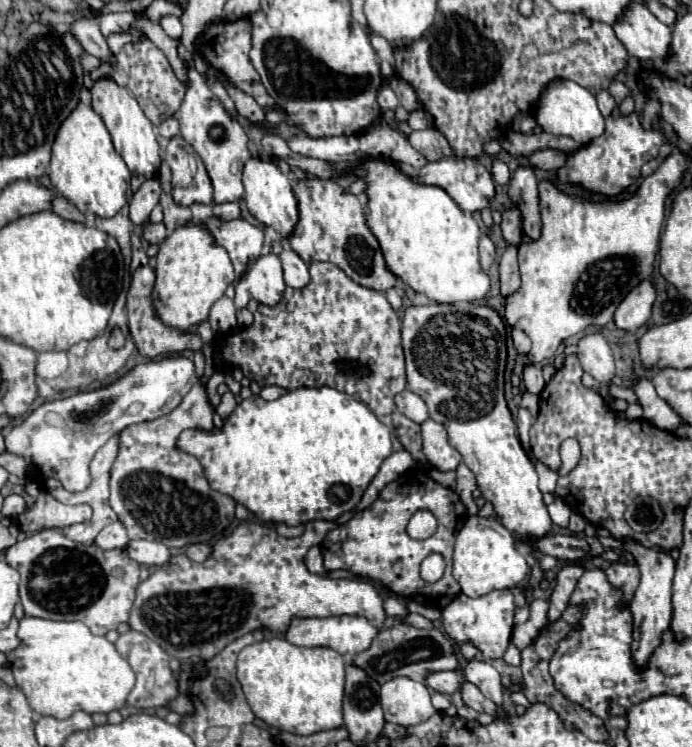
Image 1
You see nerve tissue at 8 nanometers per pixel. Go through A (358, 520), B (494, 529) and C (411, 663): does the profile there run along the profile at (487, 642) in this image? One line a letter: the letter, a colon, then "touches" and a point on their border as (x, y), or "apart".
A: touches (451, 600)
B: touches (486, 593)
C: touches (448, 636)

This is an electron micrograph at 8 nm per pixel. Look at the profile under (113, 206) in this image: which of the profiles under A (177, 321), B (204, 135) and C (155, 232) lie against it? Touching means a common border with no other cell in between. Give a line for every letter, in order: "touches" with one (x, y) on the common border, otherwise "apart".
A: apart
B: apart
C: apart

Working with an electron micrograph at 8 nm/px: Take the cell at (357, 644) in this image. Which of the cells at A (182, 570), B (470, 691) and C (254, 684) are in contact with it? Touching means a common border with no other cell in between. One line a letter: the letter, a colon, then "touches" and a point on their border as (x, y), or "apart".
A: touches (331, 616)
B: apart
C: touches (315, 646)

